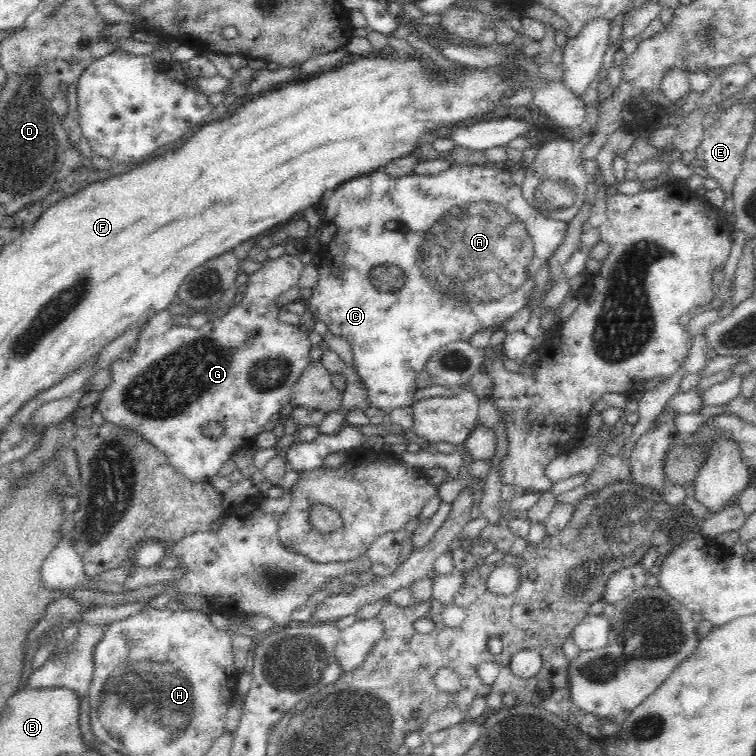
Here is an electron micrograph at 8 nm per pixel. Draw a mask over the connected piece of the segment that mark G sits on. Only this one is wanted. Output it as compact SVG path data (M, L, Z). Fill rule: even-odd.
M284 254L275 259L266 258L261 263L259 269L247 275L246 290L237 298L236 302L225 311L214 314L213 320L206 322L206 324L197 329L190 325L183 326L173 323L168 307L157 312L140 327L140 332L136 336L137 340L134 342L135 348L130 348L130 357L126 360L116 359L112 362L109 371L109 385L100 390L94 412L100 413L104 421L120 425L120 427L126 427L134 435L138 435L140 439L146 439L150 445L154 445L158 451L162 451L166 455L170 467L174 471L178 471L180 475L184 475L186 479L190 479L194 483L201 483L215 474L218 475L218 471L226 461L230 461L238 450L255 446L255 438L263 430L263 426L277 419L280 408L291 399L292 386L296 384L300 372L310 362L308 351L310 350L311 343L296 325L288 325L288 323L280 321L278 313L282 308L275 303L283 292L290 290L290 288L297 284L304 264L305 261L301 260L301 256L298 255L288 256ZM209 423L218 423L222 426L222 433L219 437L208 437L209 435L203 433L204 428Z

